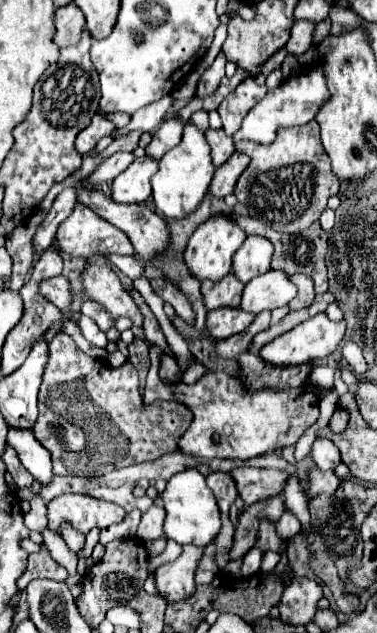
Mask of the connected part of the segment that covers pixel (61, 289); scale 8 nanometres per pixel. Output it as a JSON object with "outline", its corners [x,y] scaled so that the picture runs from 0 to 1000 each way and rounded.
{"outline":[[[170,434],[138,438],[138,441],[117,444],[117,450],[106,450],[106,460],[159,491],[186,491],[186,482],[191,482],[191,457],[186,457],[180,438],[170,438]]]}

